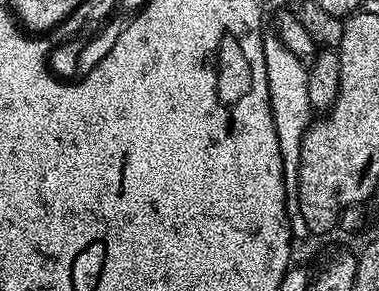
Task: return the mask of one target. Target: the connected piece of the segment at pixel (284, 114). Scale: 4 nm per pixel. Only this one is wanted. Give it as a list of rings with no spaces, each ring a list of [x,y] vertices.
[[[276,36],[265,38],[263,60],[267,64],[267,88],[269,89],[271,116],[275,120],[275,136],[279,136],[279,152],[283,156],[285,193],[293,196],[297,192],[301,145],[305,139],[305,133],[315,118],[315,112],[311,108],[311,99],[307,93],[309,71],[306,63],[300,62]]]

